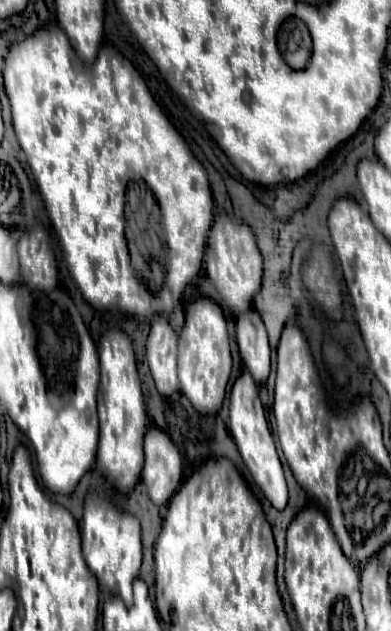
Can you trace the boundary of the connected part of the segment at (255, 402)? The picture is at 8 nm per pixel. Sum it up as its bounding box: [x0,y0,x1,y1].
[229,371,287,509]

